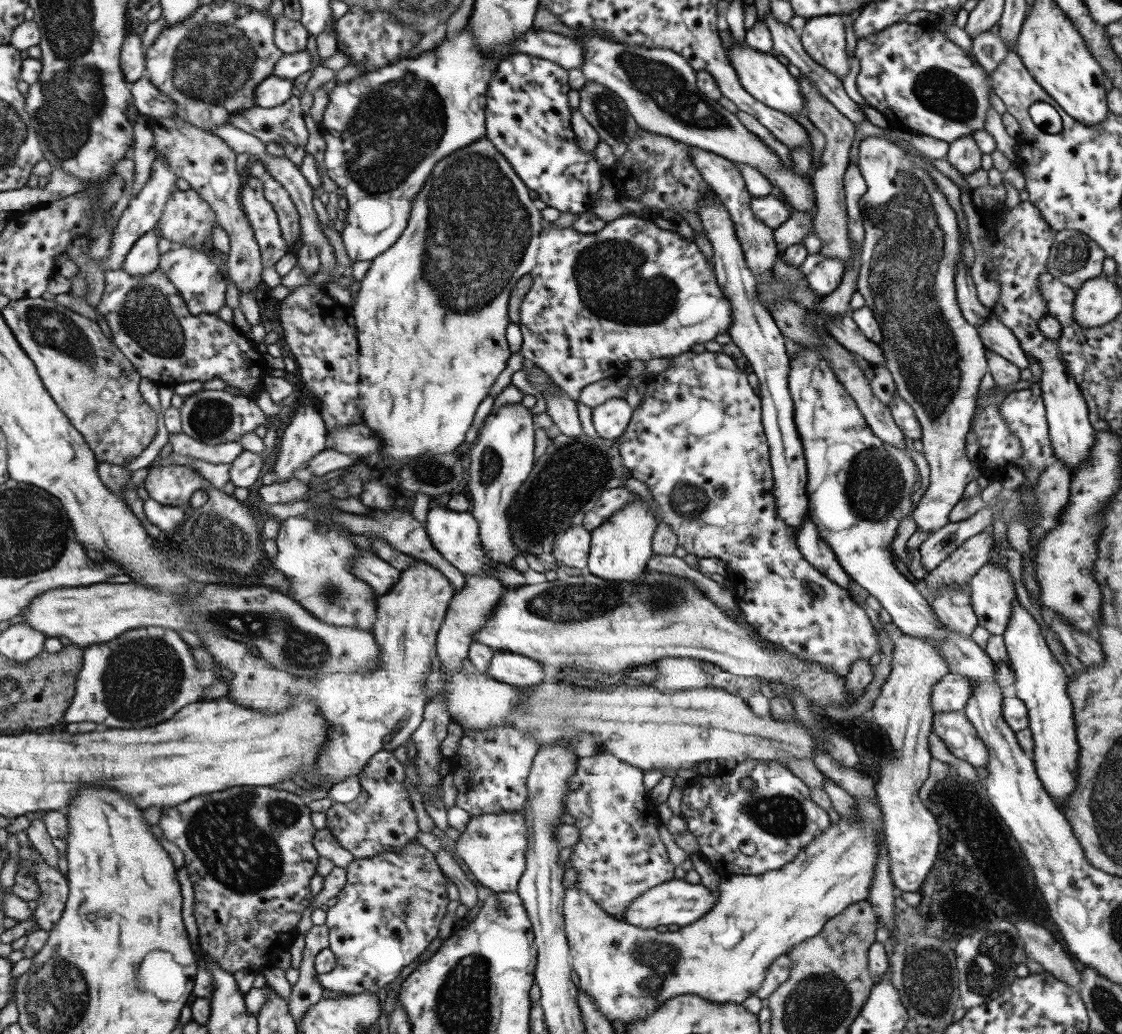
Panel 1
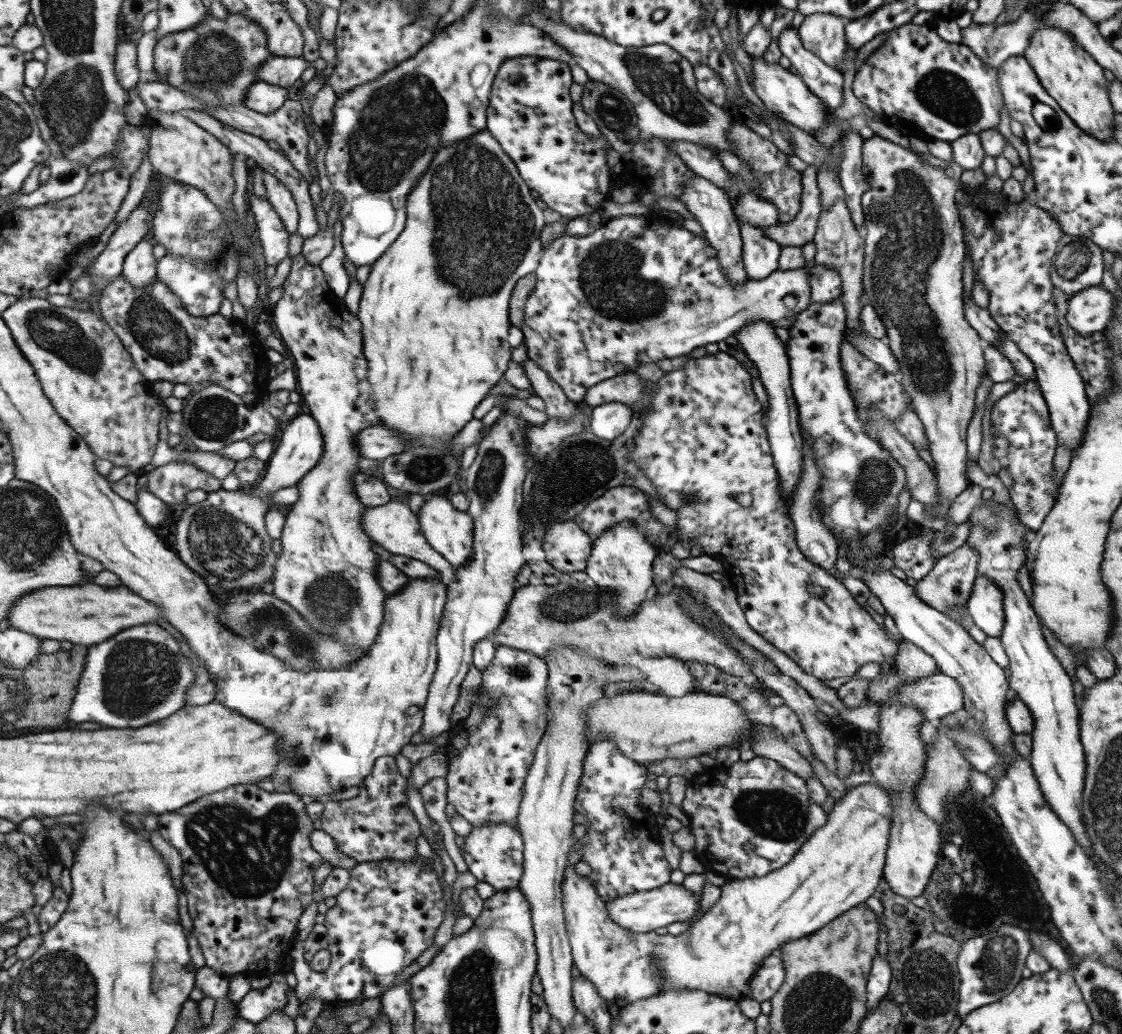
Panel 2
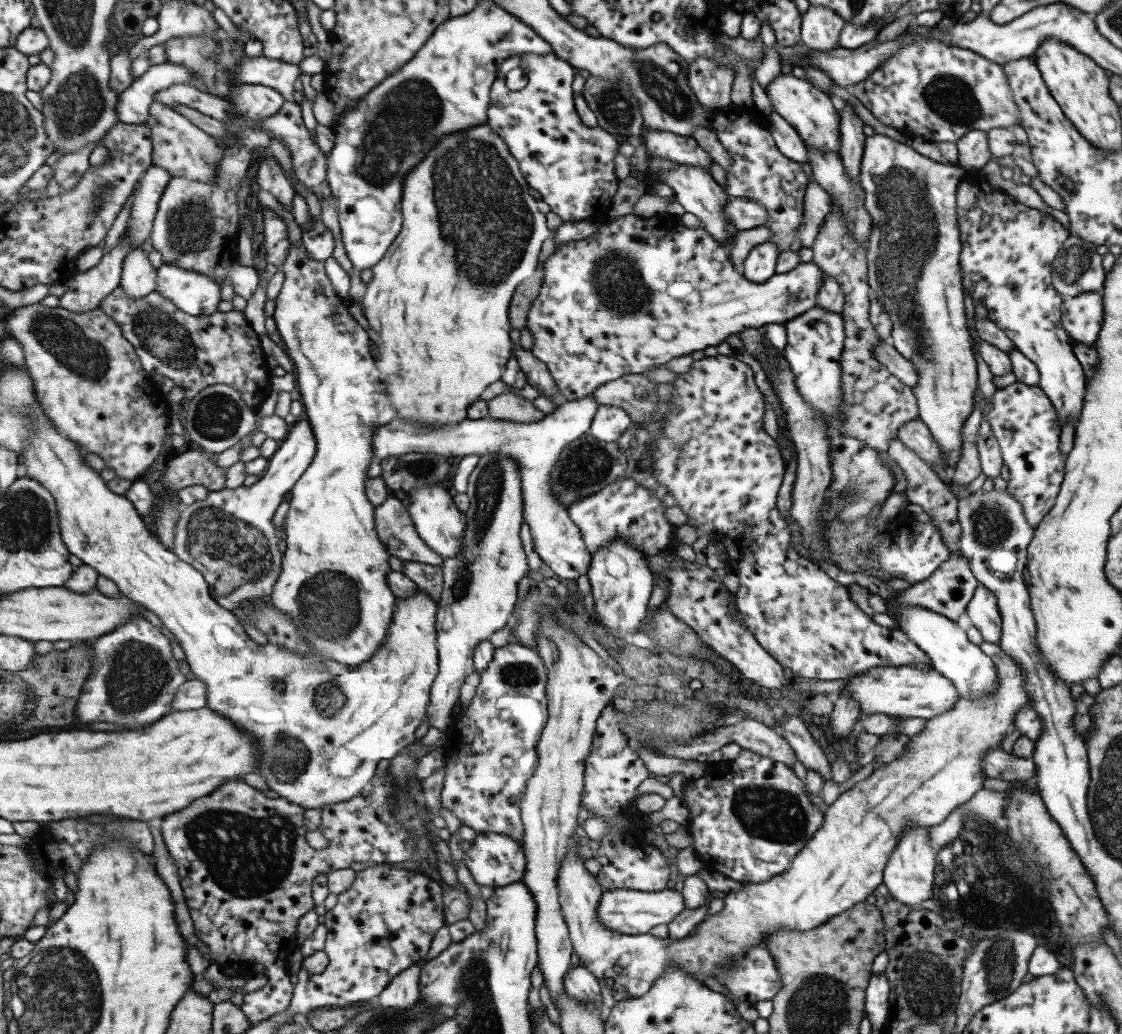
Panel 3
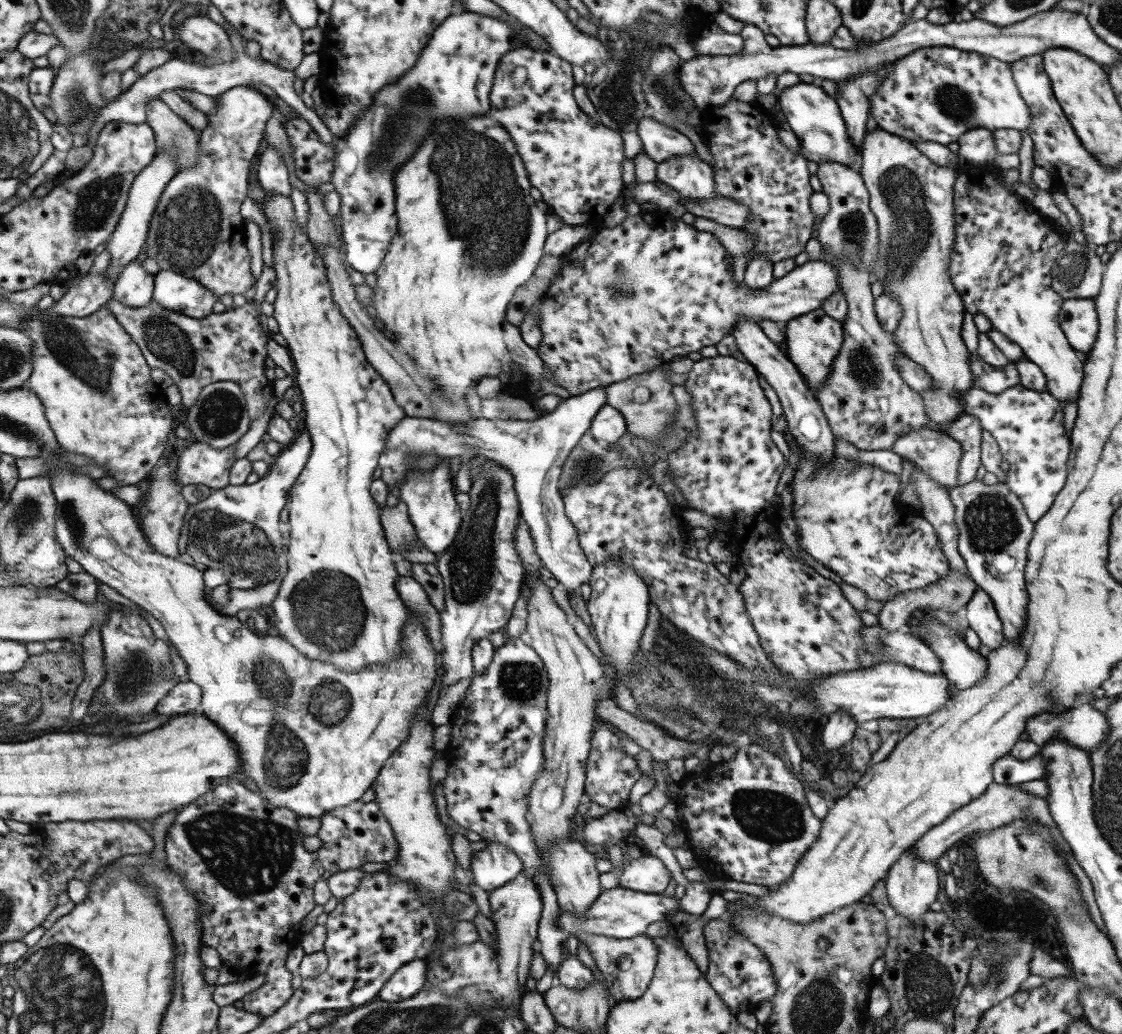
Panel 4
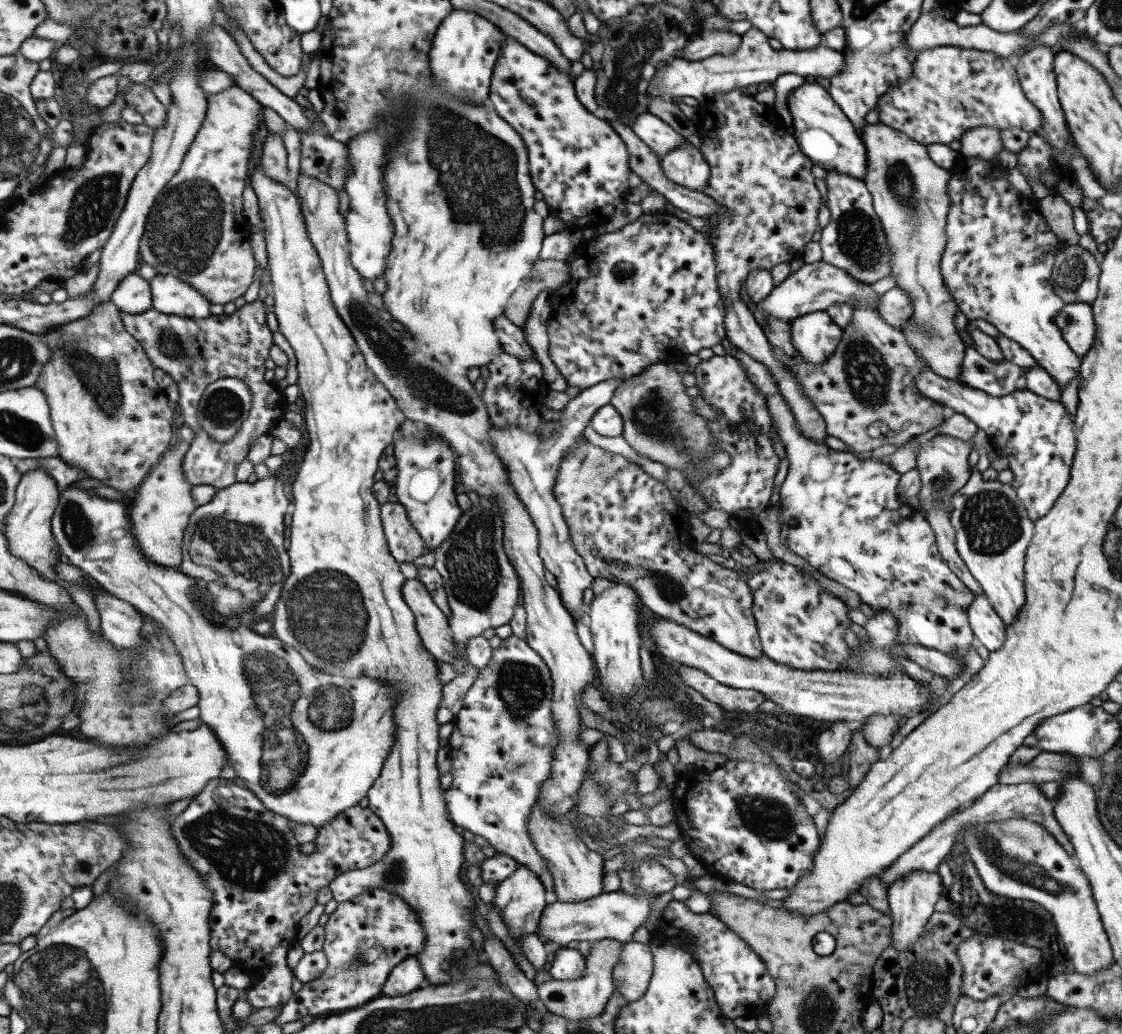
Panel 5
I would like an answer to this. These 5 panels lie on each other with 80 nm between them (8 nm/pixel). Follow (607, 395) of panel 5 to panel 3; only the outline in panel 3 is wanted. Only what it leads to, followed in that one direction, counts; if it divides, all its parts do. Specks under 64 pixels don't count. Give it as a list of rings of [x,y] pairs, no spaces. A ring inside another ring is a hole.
[[[593,394],[579,400],[565,401],[543,419],[531,423],[515,423],[489,417],[480,420],[463,420],[449,427],[425,427],[421,423],[395,419],[373,435],[374,458],[378,462],[388,456],[414,452],[434,452],[441,456],[467,456],[483,453],[501,453],[518,464],[521,490],[522,517],[529,526],[532,548],[558,580],[570,582],[586,574],[590,552],[586,549],[579,529],[573,524],[568,512],[555,499],[549,487],[549,475],[557,455],[571,440],[588,432],[590,420],[597,411]]]

